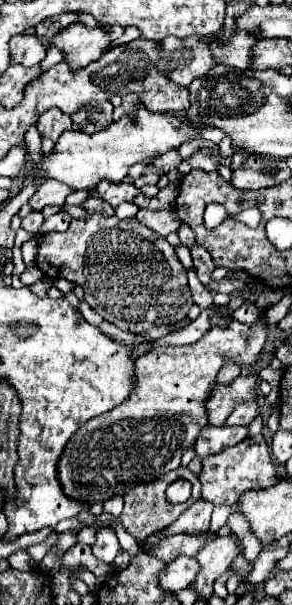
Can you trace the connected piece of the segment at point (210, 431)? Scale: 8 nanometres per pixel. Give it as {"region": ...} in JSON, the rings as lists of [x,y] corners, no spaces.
{"region":[[[205,426],[201,434],[195,440],[195,452],[197,456],[193,462],[187,466],[193,474],[201,472],[201,460],[209,454],[219,454],[221,450],[239,444],[247,436],[247,426]]]}

